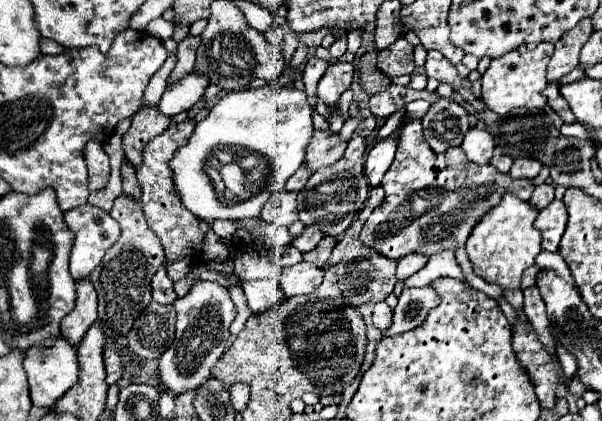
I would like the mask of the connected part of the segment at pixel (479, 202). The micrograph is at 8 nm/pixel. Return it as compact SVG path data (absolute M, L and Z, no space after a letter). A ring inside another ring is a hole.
M409 117L397 127L397 153L383 177L383 205L379 205L365 221L359 241L379 255L399 261L407 255L421 253L433 257L445 249L465 247L467 237L481 217L491 211L505 193L527 201L533 193L531 179L513 179L499 173L493 165L475 165L467 161L461 147L451 147L445 153L435 153L423 139L421 121ZM413 201L439 201L429 211L417 215Z

